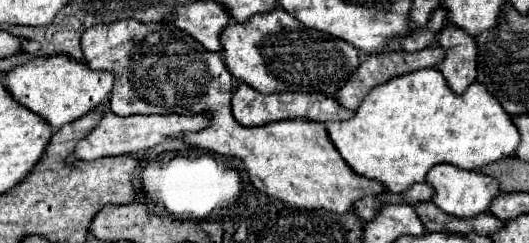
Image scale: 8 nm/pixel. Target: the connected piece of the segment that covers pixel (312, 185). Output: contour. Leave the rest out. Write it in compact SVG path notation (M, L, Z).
M135 18L119 20L113 24L97 24L91 26L81 36L81 50L85 62L91 70L107 70L113 74L113 90L109 96L109 108L117 116L133 116L133 114L209 114L209 124L199 132L183 134L183 142L193 148L211 150L221 156L233 156L243 162L243 170L249 174L249 182L291 206L297 208L311 208L311 210L331 210L337 214L345 214L351 210L353 202L363 196L375 196L383 192L383 186L375 180L359 178L339 156L331 140L327 138L325 126L319 122L311 122L307 118L293 118L293 120L277 120L257 128L245 128L233 120L231 106L229 106L229 92L233 88L233 76L225 68L219 52L205 50L195 38L179 28L171 28L165 22L157 24L143 24Z

